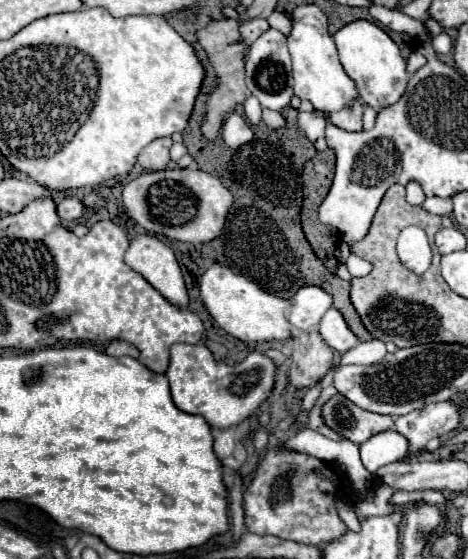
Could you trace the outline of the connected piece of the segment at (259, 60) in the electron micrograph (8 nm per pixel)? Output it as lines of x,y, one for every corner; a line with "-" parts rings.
271,28
251,44
251,50
245,62
245,84
251,90
251,94
261,102
263,108
283,110
285,106
289,106
289,100
293,96
291,56
287,50
287,40
279,30

